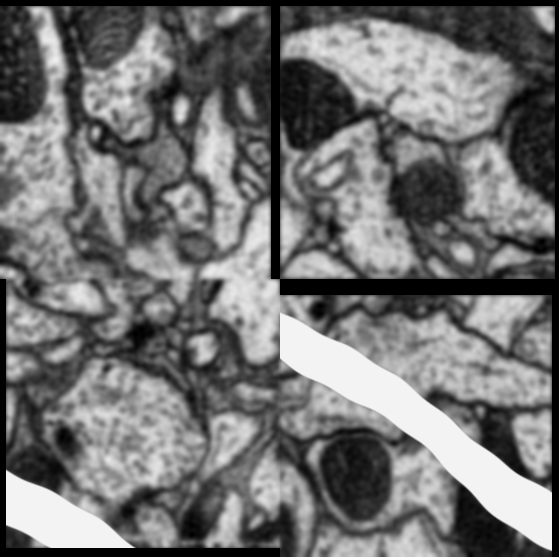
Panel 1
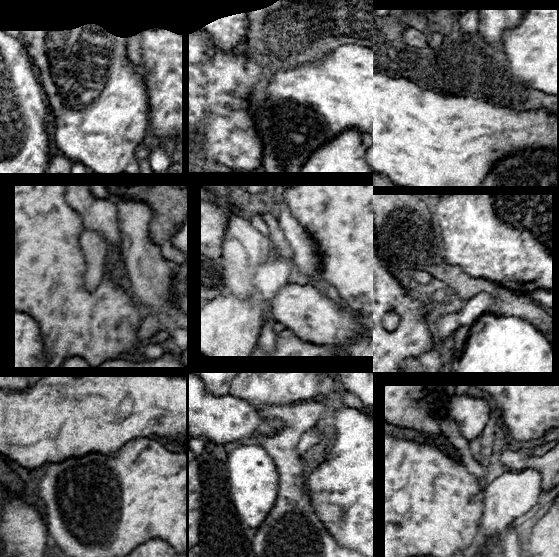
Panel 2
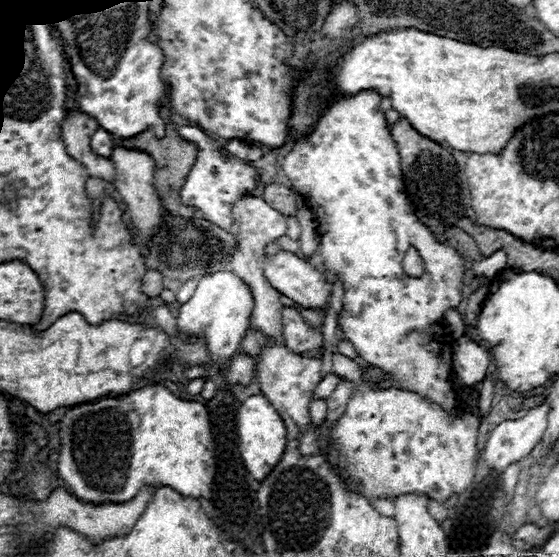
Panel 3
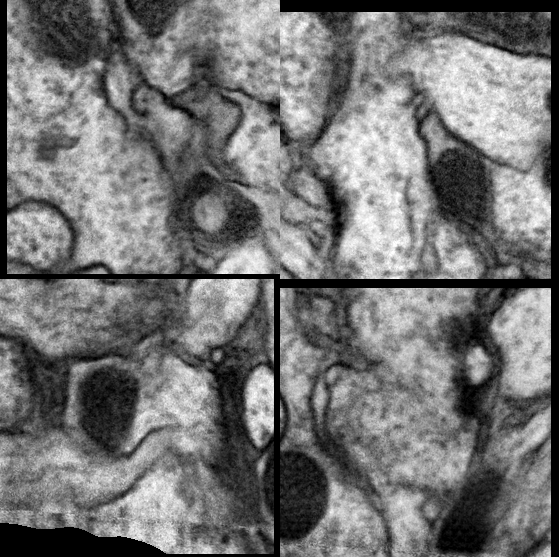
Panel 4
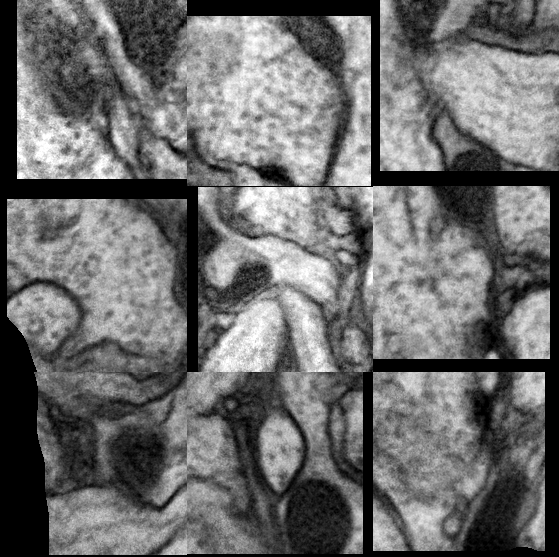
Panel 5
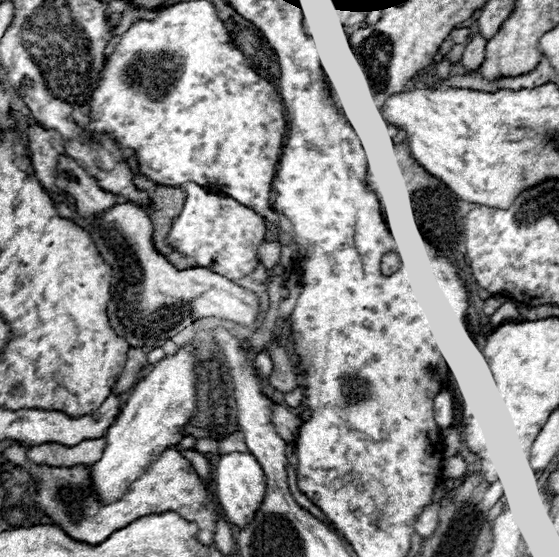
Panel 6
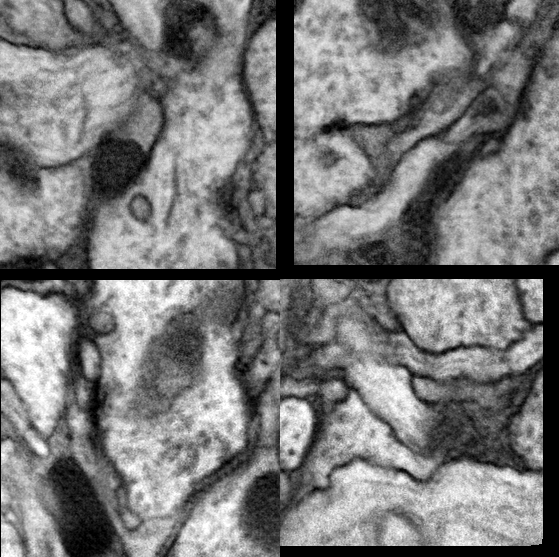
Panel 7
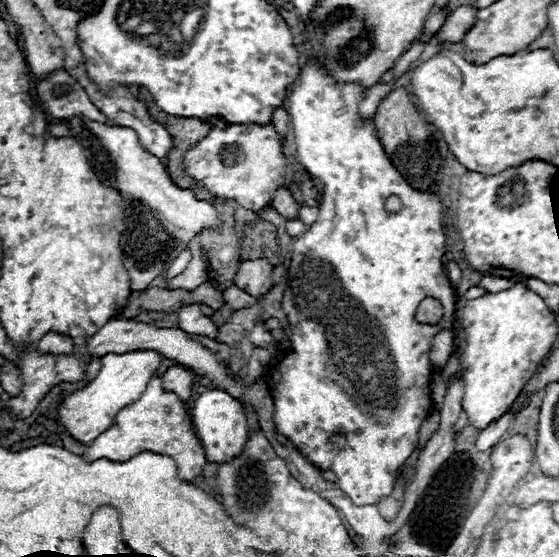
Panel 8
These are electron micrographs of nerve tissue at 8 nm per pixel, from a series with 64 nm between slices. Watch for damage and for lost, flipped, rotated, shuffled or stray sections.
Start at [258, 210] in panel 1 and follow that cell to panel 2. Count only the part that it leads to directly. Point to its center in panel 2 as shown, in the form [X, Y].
[226, 330]

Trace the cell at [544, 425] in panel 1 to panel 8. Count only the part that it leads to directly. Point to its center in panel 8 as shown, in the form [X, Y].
[218, 419]

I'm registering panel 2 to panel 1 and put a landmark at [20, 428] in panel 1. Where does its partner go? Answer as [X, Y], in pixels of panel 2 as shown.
[282, 494]

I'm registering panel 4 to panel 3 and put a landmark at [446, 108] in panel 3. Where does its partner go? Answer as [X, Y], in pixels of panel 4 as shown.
[476, 110]

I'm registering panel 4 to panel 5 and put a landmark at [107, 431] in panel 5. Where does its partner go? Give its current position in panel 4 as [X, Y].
[80, 372]

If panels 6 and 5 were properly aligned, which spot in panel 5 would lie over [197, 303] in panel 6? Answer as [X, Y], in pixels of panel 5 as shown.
[272, 269]

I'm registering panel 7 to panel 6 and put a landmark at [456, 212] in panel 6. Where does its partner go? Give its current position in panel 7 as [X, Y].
[95, 168]

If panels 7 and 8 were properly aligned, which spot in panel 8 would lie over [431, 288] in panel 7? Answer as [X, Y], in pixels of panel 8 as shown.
[84, 274]

